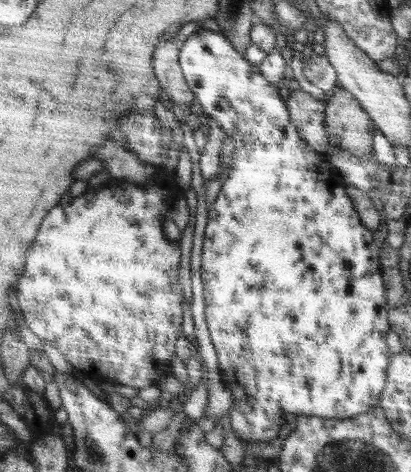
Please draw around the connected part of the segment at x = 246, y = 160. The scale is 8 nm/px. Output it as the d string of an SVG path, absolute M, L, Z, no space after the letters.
M197 30L183 43L179 51L179 62L191 92L194 92L197 101L205 115L214 118L223 132L234 142L231 156L231 170L229 176L223 181L222 189L217 198L209 201L208 221L205 229L202 249L202 283L205 298L205 316L210 332L210 339L218 356L222 370L232 368L235 371L235 382L227 382L226 387L232 390L232 407L228 410L231 428L241 442L265 442L277 437L279 426L285 422L285 414L292 412L296 415L321 416L333 419L349 419L362 415L375 407L381 398L381 392L386 386L386 372L389 370L391 352L387 348L388 297L377 246L373 244L371 231L362 222L354 204L351 204L349 195L341 193L333 196L333 186L321 184L323 172L317 170L317 154L311 152L289 120L289 113L284 100L275 86L269 86L267 78L262 75L259 68L251 65L241 54L231 47L222 34L215 34L211 30Z

